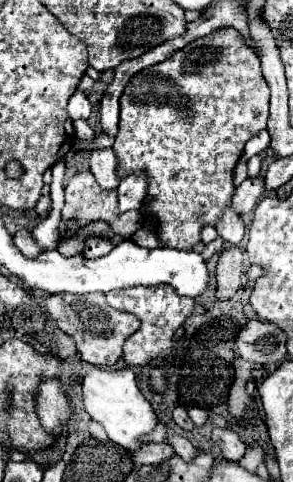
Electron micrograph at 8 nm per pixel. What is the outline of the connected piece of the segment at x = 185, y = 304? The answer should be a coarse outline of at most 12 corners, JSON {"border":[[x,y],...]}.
{"border":[[168,285],[106,293],[140,319],[124,341],[130,367],[160,365],[196,301]]}

